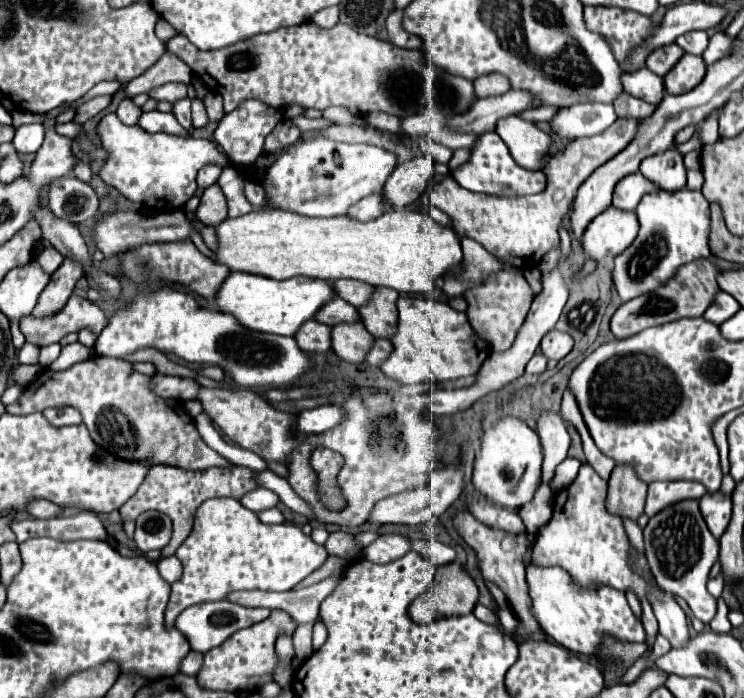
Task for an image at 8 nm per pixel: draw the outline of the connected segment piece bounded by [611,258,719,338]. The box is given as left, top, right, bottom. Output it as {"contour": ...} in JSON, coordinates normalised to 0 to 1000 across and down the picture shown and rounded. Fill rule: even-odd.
{"contour":[[[942,370],[942,372],[931,372],[929,378],[921,378],[897,407],[891,407],[891,413],[883,413],[875,421],[856,424],[835,436],[829,447],[821,453],[821,476],[827,479],[827,484],[845,484],[875,467],[905,461],[913,456],[942,453],[961,430],[961,421],[966,418],[961,398],[964,398],[964,381],[953,370]]]}

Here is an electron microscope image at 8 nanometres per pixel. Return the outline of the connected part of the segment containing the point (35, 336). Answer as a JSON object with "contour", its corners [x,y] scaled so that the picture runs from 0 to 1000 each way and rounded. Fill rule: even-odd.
{"contour":[[[95,421],[82,447],[74,447],[60,456],[50,456],[44,450],[34,453],[26,467],[39,493],[52,499],[79,490],[93,476],[106,476],[109,470],[122,470],[128,479],[136,476],[138,464],[144,464],[144,453],[128,433]]]}

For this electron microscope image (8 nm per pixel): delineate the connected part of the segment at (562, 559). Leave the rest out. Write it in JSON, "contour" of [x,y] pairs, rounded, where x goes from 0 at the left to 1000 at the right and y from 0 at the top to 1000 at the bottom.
{"contour":[[[784,665],[773,691],[751,705],[743,719],[743,742],[724,759],[716,782],[716,808],[754,811],[759,814],[773,837],[797,840],[813,837],[829,845],[853,845],[864,865],[864,897],[872,914],[883,911],[883,888],[875,877],[875,865],[864,860],[864,831],[843,814],[843,765],[832,739],[821,739],[813,728],[816,691],[792,668]]]}

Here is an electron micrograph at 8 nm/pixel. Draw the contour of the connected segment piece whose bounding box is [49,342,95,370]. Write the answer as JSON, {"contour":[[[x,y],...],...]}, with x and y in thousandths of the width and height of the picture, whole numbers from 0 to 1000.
{"contour":[[[109,490],[90,493],[90,496],[85,496],[82,510],[71,521],[66,521],[66,530],[90,530],[93,524],[103,521],[106,516],[122,513],[125,507],[128,507],[128,501],[120,499],[120,496],[114,496],[114,493],[109,493]]]}

